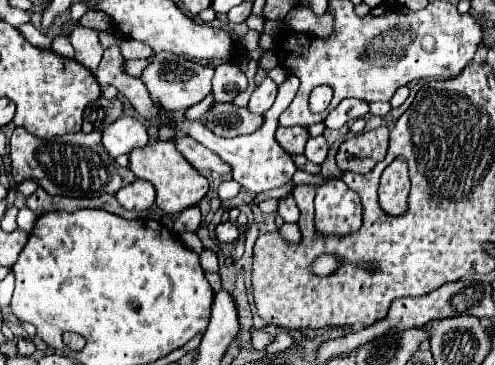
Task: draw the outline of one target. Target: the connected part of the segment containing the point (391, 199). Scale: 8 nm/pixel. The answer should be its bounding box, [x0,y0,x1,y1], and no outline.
[379,157,411,215]

